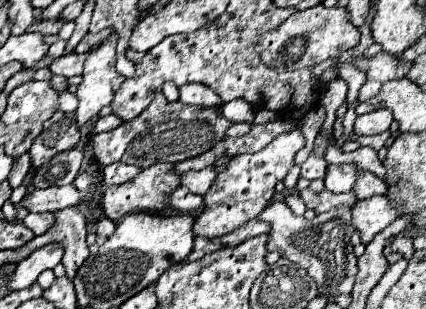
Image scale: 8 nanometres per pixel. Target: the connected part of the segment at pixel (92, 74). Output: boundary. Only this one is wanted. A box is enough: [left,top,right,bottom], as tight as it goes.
[76,32,126,126]

